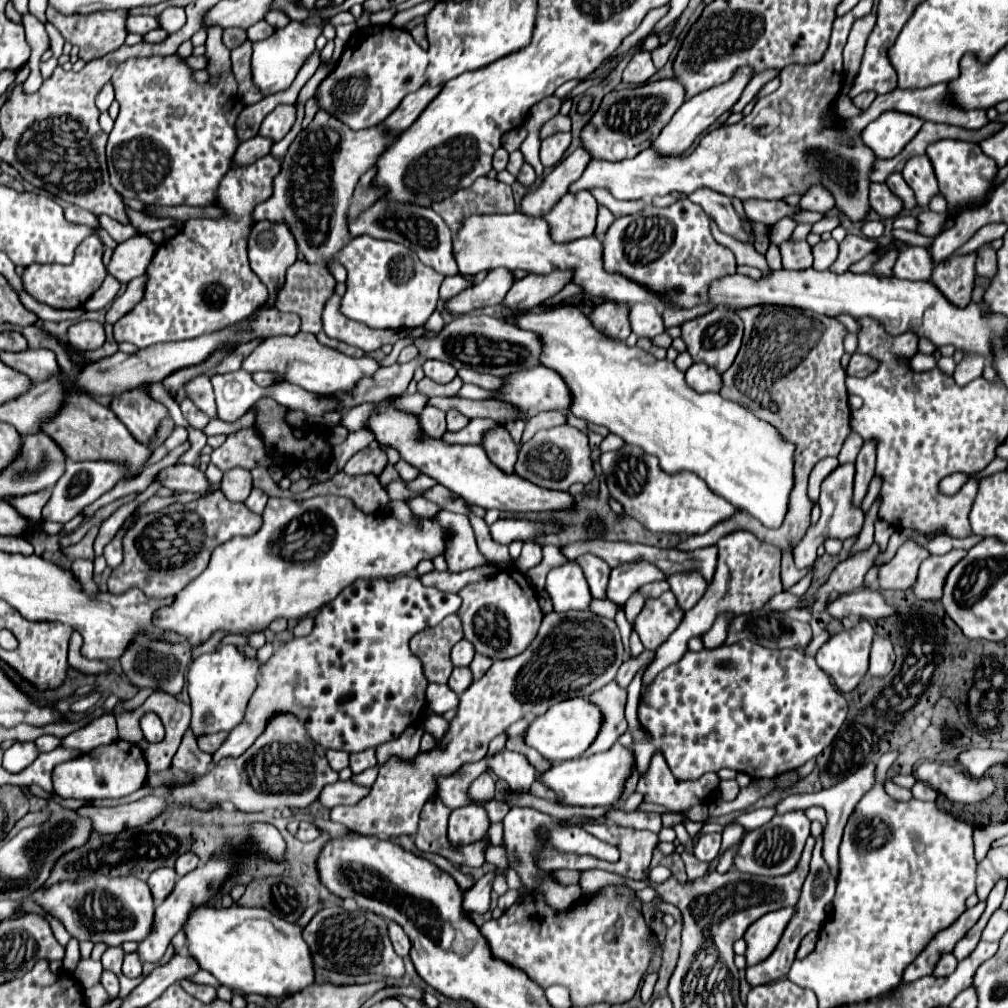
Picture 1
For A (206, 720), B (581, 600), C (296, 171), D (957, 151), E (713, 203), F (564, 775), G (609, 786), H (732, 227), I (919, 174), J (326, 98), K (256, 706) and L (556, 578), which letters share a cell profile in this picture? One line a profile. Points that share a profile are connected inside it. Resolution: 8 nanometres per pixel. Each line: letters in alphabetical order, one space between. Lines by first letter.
A
B L
C
D
E H
F G
I
J
K

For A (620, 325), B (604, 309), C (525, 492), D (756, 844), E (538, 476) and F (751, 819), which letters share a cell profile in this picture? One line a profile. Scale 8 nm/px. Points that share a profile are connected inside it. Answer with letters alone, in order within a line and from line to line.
A B
C
D
E
F

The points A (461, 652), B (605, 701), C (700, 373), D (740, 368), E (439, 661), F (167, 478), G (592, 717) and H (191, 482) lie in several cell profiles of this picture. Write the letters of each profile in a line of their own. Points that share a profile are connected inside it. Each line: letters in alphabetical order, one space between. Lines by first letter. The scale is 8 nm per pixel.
A
B
C
D
E
F H
G

